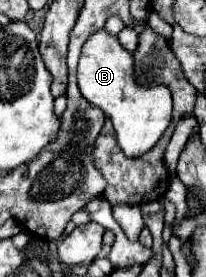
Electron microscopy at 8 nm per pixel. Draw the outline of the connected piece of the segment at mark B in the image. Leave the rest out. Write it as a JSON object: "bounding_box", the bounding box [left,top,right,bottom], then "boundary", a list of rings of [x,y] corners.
{"bounding_box":[77,29,173,157],"boundary":[[[105,29],[93,33],[83,45],[77,67],[77,83],[81,95],[91,105],[99,107],[105,113],[105,117],[113,123],[119,147],[127,157],[141,157],[149,149],[153,149],[173,121],[171,91],[165,85],[151,85],[151,87],[139,85],[135,75],[133,55],[127,49],[121,49],[121,43]]]}

